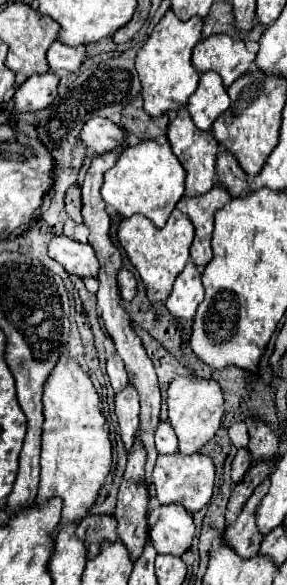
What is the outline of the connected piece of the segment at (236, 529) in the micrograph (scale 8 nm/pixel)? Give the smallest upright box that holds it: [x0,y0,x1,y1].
[224,480,270,558]

